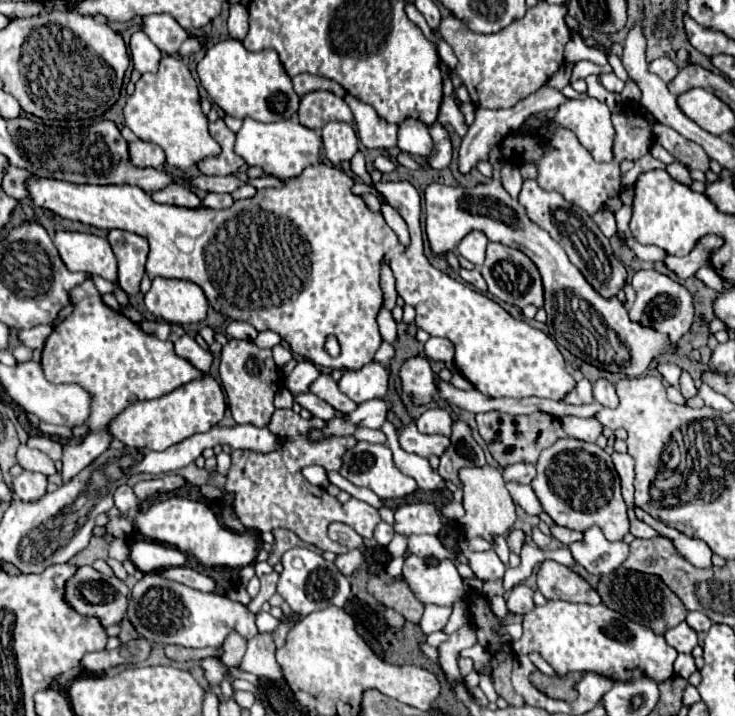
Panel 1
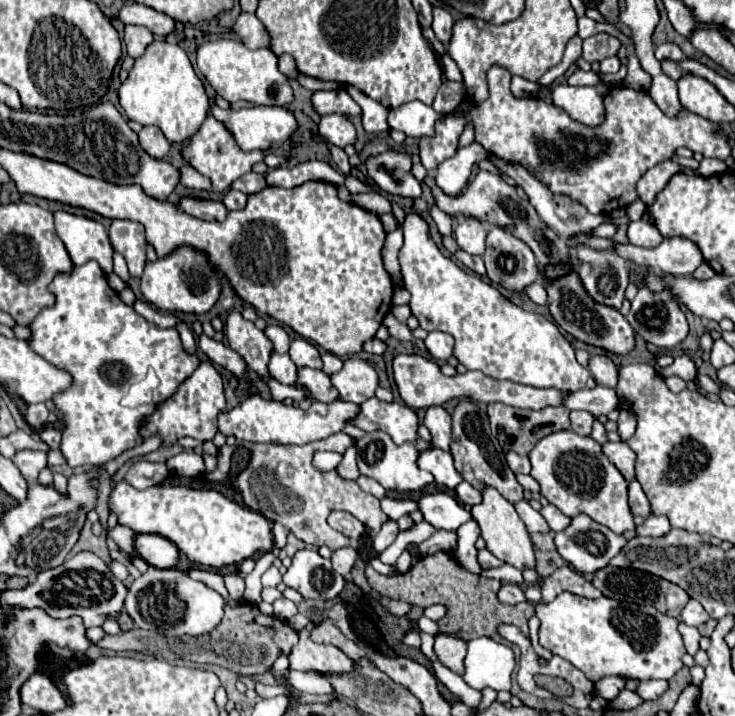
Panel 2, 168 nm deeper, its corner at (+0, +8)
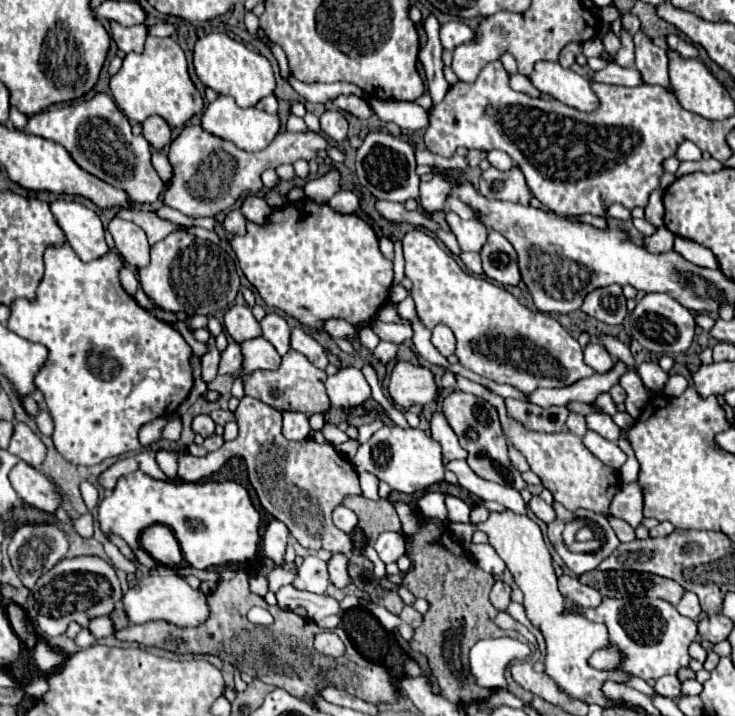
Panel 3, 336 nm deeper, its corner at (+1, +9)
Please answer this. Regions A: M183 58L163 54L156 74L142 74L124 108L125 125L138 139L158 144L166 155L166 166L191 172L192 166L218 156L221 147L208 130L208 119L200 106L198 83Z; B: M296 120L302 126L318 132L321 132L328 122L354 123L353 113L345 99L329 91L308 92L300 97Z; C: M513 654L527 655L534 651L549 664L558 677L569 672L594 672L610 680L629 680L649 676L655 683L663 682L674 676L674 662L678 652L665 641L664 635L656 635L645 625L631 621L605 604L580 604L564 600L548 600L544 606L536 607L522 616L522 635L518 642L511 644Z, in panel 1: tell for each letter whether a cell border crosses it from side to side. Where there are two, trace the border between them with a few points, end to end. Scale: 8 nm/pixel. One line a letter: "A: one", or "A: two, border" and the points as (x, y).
A: one
B: one
C: one

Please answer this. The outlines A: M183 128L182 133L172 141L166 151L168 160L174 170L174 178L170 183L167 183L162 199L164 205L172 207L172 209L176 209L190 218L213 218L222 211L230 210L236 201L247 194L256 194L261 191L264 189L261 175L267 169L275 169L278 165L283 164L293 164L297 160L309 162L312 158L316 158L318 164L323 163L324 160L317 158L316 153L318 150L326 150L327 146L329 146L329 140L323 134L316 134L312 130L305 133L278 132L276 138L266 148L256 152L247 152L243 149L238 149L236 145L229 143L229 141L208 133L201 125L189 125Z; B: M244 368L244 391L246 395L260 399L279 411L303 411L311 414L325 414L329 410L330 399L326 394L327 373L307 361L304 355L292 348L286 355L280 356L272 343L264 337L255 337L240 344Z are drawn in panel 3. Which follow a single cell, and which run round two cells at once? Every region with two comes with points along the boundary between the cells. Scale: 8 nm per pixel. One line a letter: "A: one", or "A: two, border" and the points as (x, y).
A: one
B: two, border (282, 356), (279, 365), (273, 370), (257, 369), (244, 377)

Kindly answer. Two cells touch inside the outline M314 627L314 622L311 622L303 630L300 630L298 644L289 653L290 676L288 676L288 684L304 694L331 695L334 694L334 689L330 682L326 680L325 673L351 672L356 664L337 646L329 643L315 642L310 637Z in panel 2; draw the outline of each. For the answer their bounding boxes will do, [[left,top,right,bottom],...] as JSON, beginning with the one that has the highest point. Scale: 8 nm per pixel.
[[289,622,355,673],[288,670,334,694]]

